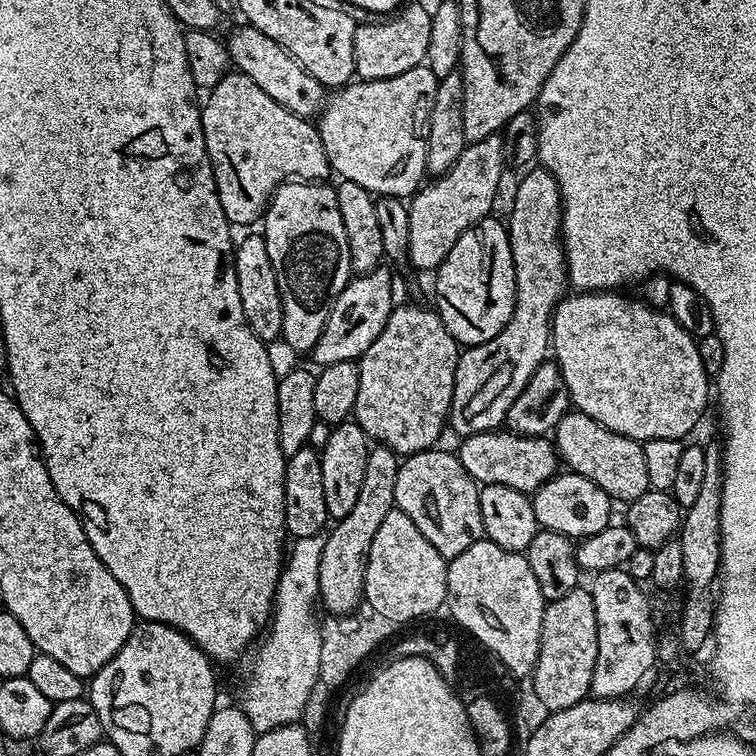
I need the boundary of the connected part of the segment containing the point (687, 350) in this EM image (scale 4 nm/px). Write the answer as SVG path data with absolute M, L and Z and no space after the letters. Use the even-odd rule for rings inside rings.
M609 290L607 292L576 292L568 294L556 305L556 311L552 314L552 338L550 341L550 352L554 357L554 363L560 368L561 378L564 379L565 388L568 390L571 403L575 411L584 412L594 422L606 426L623 436L629 436L641 442L650 438L674 438L684 440L687 432L700 420L700 415L704 412L708 400L710 404L710 378L702 366L702 358L698 355L698 341L672 316L672 313L659 308L651 308L639 298L631 300L628 296L620 296L619 291Z

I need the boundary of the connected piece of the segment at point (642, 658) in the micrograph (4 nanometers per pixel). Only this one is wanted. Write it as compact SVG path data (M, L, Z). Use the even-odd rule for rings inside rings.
M611 568L591 577L594 618L598 622L598 662L594 662L591 695L597 700L618 700L632 694L644 675L657 663L658 627L652 621L652 604L641 585L624 568Z

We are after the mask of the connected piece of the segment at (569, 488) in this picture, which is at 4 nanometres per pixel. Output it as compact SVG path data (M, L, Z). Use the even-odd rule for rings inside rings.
M564 470L550 477L537 492L531 493L531 497L534 518L538 518L540 528L563 536L593 536L606 530L614 520L614 501L606 494L606 490L602 490L602 486L594 486L590 478L582 478L582 474L571 470Z

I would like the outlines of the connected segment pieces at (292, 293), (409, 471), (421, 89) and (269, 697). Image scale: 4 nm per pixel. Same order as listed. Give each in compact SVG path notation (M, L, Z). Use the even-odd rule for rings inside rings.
M295 179L276 189L262 217L262 235L282 298L282 340L296 352L311 353L312 347L322 338L326 318L330 318L332 303L342 294L350 277L350 246L346 246L346 230L342 227L342 214L338 211L335 187L328 182L305 182Z
M433 446L427 452L416 452L403 457L398 470L398 483L394 486L396 507L401 508L422 530L422 538L438 550L449 561L462 550L470 550L474 542L485 539L482 526L482 506L480 505L481 485L466 474L459 455L455 451L439 452Z
M427 63L394 78L349 82L333 91L318 113L328 167L340 180L358 182L373 196L408 198L426 180L426 150L436 75Z
M323 535L291 541L286 552L284 566L281 568L278 578L272 619L268 621L262 639L251 649L250 655L247 657L249 660L248 665L244 668L244 681L240 684L241 690L244 691L242 707L257 734L269 732L287 724L297 723L301 719L307 700L309 700L310 690L313 689L316 680L319 680L322 645L320 630L322 624L319 619L316 621L316 608L318 612L320 598L318 565L322 562L323 545Z

